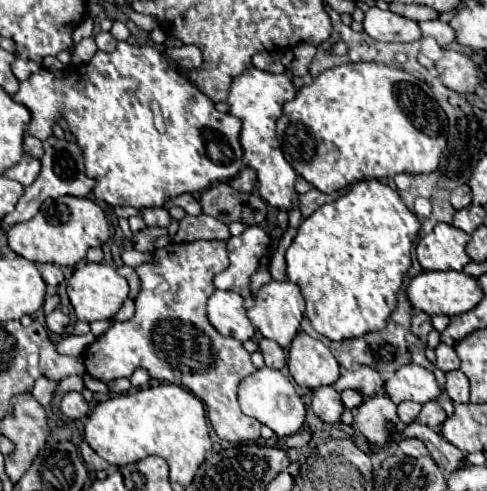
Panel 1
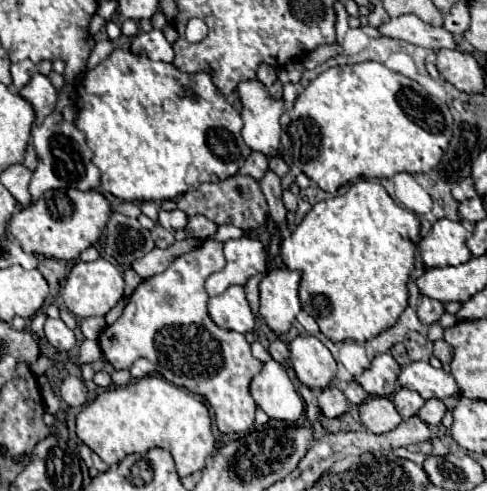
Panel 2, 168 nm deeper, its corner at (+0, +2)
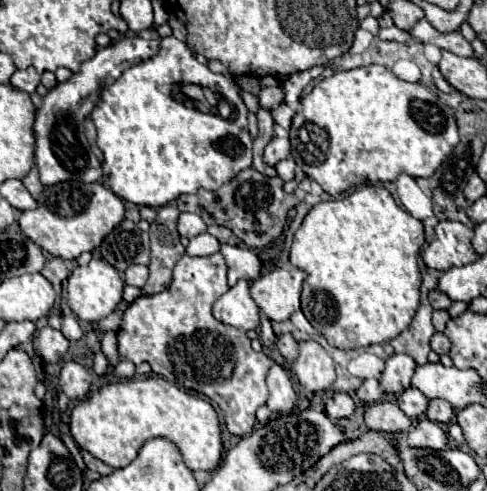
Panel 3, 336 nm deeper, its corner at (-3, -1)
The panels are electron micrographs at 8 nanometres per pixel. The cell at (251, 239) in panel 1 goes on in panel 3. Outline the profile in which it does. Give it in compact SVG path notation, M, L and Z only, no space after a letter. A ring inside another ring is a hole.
M224 244L220 248L220 254L224 256L226 266L228 266L228 284L230 286L234 286L240 278L256 280L260 276L260 260L252 250Z

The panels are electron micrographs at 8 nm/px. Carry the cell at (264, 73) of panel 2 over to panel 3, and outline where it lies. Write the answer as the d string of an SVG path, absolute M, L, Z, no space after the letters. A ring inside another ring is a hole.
M270 86L270 88L262 88L260 94L258 94L258 106L272 112L276 110L280 104L282 104L282 98L284 98L284 92L280 86Z

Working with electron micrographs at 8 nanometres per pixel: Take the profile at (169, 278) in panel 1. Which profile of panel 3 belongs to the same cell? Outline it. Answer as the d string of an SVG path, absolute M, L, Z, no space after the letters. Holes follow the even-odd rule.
M220 252L204 258L192 258L184 254L174 268L172 284L164 292L154 296L140 296L128 306L128 310L124 312L122 326L118 330L118 352L122 360L132 360L136 366L148 362L154 374L166 378L176 386L182 386L186 390L210 398L214 404L222 408L226 428L236 436L248 436L256 424L256 416L254 416L256 408L266 404L268 400L266 374L274 360L264 352L254 352L246 332L226 326L212 316L214 302L228 288L230 286L226 282L226 264Z

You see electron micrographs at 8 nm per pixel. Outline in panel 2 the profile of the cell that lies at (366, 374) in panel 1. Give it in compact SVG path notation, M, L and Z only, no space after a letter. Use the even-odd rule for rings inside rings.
M377 355L369 369L365 369L361 375L353 377L369 395L391 395L397 389L397 375L399 375L399 365L391 355Z

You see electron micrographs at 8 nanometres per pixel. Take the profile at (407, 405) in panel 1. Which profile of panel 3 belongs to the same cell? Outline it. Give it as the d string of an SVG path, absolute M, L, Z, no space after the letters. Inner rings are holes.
M408 388L400 394L398 398L398 406L402 408L402 412L408 416L408 418L418 418L426 412L428 408L428 398L418 390L418 388Z

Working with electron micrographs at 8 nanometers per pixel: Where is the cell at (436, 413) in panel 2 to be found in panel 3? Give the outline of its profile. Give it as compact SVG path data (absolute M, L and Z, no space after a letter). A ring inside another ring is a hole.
M434 398L434 400L430 400L430 404L428 404L426 416L428 416L432 422L448 424L448 422L452 422L452 420L454 420L454 408L452 408L446 400Z

